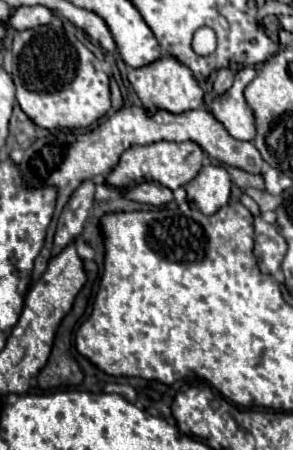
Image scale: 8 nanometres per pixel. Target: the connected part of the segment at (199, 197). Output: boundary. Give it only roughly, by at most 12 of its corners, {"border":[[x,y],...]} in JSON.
{"border":[[207,164],[187,186],[189,202],[209,216],[229,202],[231,176]]}

